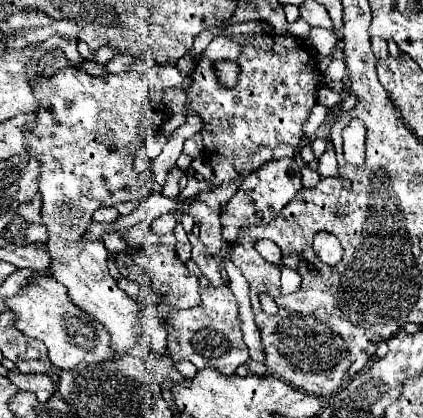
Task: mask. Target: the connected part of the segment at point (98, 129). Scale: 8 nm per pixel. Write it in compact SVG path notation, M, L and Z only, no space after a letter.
M163 64L153 68L145 74L107 74L107 76L89 76L81 72L77 76L77 88L75 88L75 74L69 72L75 68L65 68L59 74L45 78L37 76L29 84L33 88L33 94L39 102L35 110L35 120L27 124L25 130L25 146L33 156L39 160L39 192L43 194L43 208L41 216L49 232L47 240L47 252L51 256L51 268L53 278L67 286L71 300L81 306L89 316L95 320L101 320L101 324L109 330L111 342L119 348L119 354L125 354L129 348L135 346L135 324L137 324L137 306L135 302L117 286L115 278L111 278L107 270L107 248L101 240L85 240L87 228L93 224L93 212L103 206L115 206L119 202L131 202L133 198L139 198L139 190L145 184L141 174L135 172L135 152L141 146L141 142L157 134L161 130L161 124L165 120L165 104L161 100L165 88L189 88L191 76L181 74L175 64Z

